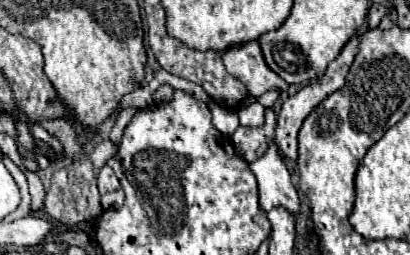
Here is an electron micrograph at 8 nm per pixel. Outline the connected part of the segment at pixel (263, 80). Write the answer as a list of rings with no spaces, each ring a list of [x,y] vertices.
[[[250,41],[242,47],[232,47],[230,51],[224,51],[222,61],[226,71],[236,77],[254,97],[264,95],[270,89],[288,89],[288,83],[266,65],[258,41]]]

